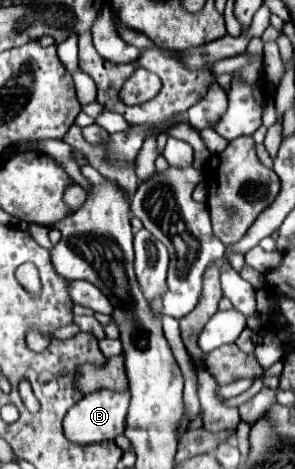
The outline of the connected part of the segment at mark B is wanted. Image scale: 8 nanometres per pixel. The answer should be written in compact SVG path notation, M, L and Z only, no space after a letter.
M94 391L82 397L64 417L64 433L74 443L98 443L106 439L114 439L116 435L122 435L126 429L126 413L128 413L130 393L128 391Z

